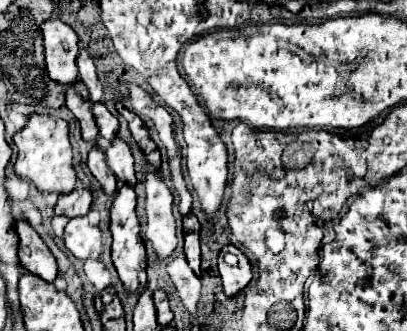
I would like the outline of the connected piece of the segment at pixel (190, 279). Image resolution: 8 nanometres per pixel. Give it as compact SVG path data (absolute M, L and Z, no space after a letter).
M183 255L175 257L169 265L167 265L167 273L171 277L171 281L177 287L177 293L183 301L183 305L189 309L189 313L197 311L197 301L199 301L199 293L201 293L201 281L199 277L193 273L193 269L189 267L187 259Z

